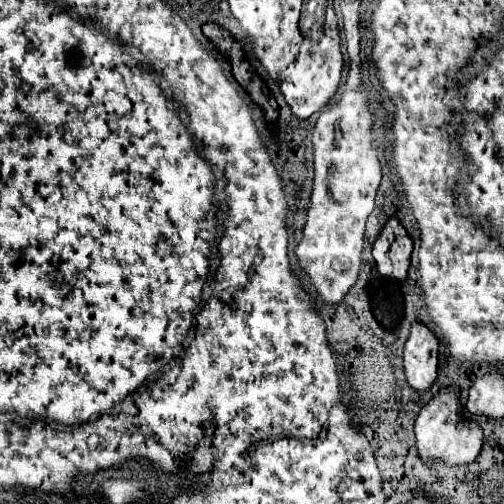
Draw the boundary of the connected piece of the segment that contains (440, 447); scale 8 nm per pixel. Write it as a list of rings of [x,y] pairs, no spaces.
[[[439,393],[425,403],[425,407],[421,409],[415,421],[415,437],[417,437],[419,457],[427,465],[431,463],[465,465],[479,455],[483,447],[483,431],[471,415],[467,413],[463,415],[463,413],[465,413],[463,405],[459,403],[459,397],[453,393]]]

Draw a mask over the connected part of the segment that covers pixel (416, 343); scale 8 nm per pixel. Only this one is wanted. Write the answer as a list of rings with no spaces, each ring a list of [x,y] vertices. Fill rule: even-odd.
[[[413,321],[403,353],[405,375],[413,389],[427,389],[435,381],[437,357],[439,339],[435,333],[423,321]]]

